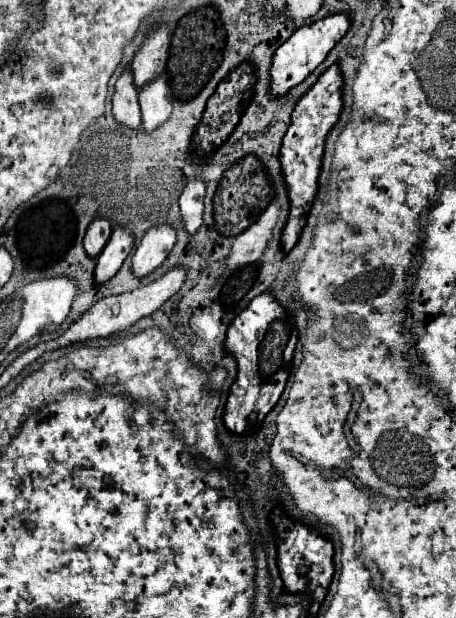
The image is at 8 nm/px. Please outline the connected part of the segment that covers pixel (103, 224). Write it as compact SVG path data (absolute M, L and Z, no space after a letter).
M96 218L88 226L88 232L84 236L84 248L86 248L88 256L96 258L102 252L102 248L106 246L110 234L112 234L112 222L108 218Z

